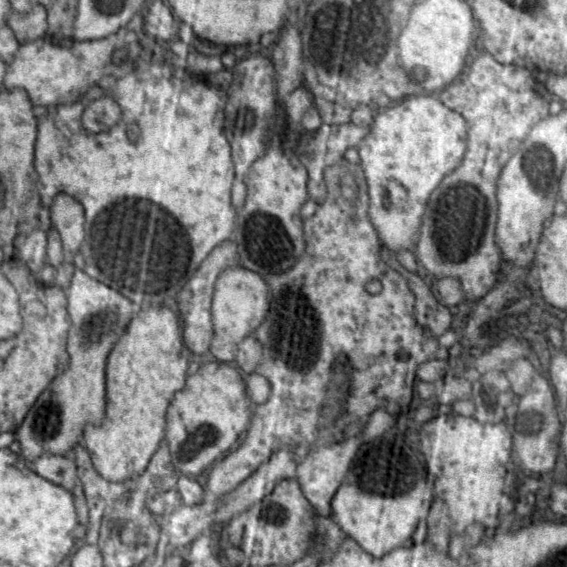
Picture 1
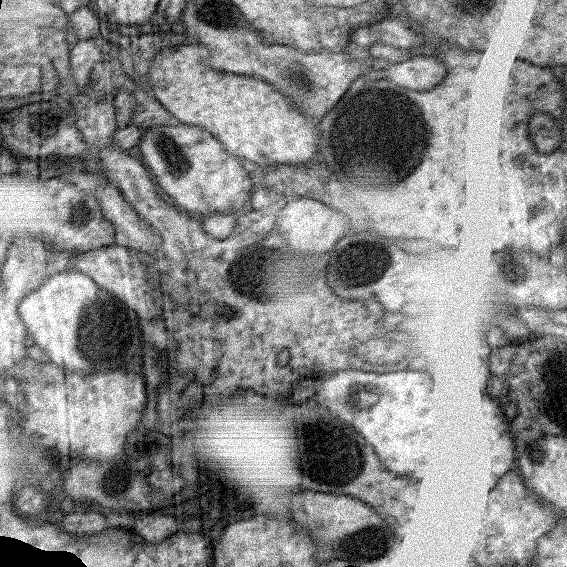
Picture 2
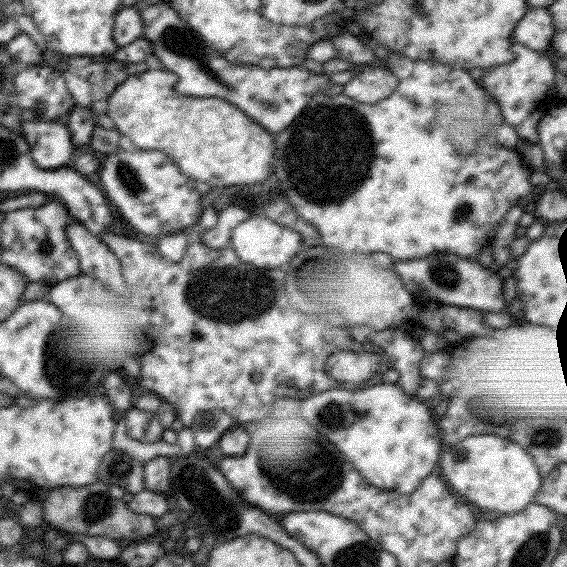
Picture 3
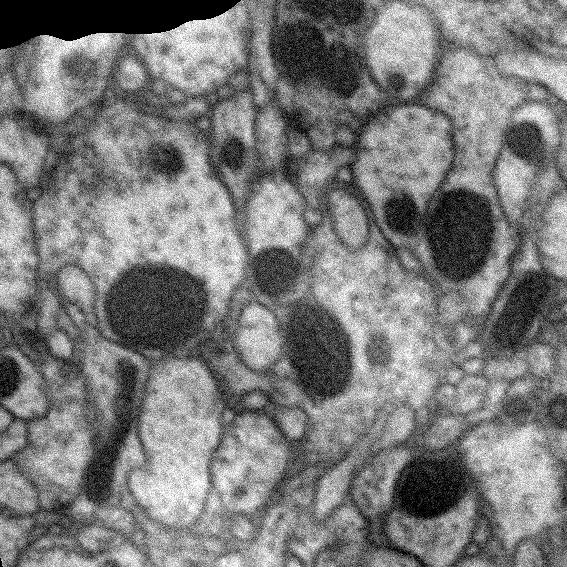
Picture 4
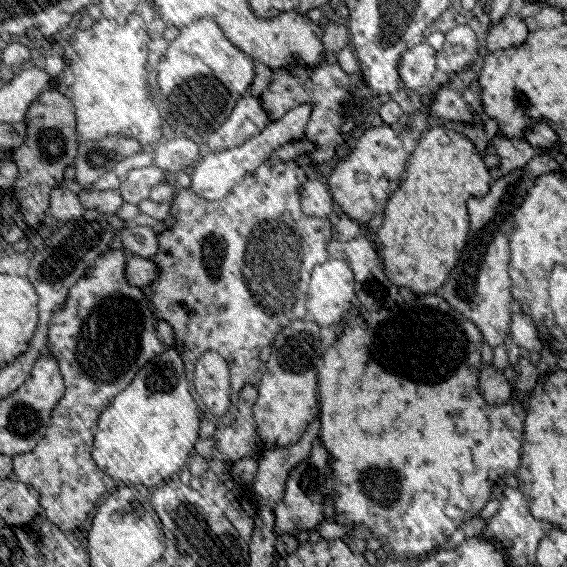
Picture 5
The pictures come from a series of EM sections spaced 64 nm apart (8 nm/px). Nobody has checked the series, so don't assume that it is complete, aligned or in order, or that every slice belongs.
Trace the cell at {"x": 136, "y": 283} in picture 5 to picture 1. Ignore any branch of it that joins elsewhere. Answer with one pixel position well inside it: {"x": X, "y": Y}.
{"x": 450, "y": 290}

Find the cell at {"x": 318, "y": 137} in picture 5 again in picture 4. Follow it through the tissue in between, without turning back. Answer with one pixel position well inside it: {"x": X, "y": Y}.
{"x": 342, "y": 537}

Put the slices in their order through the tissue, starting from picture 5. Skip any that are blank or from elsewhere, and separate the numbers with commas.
5, 4, 3, 2, 1

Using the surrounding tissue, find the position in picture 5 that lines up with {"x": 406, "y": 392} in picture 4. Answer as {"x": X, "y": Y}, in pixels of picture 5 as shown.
{"x": 196, "y": 201}

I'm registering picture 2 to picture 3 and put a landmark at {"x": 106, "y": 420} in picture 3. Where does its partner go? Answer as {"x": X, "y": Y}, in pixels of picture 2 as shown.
{"x": 137, "y": 393}

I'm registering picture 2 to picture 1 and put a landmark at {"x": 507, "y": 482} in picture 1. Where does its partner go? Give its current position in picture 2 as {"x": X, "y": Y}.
{"x": 64, "y": 450}

